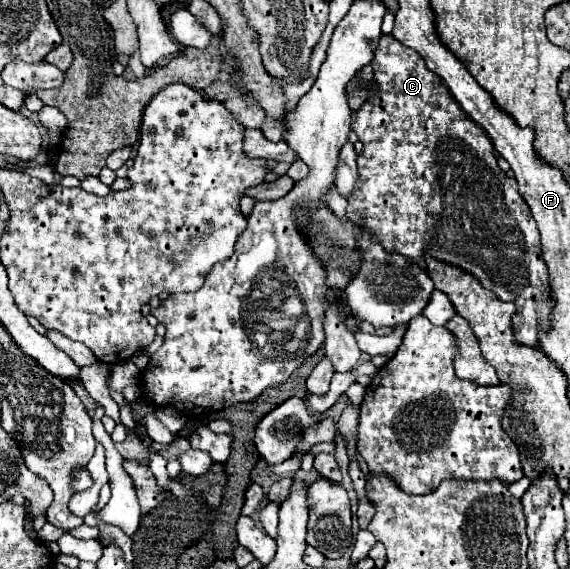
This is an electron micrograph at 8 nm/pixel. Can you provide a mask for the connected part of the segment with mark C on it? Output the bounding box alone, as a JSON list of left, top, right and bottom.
[346,34,554,348]

